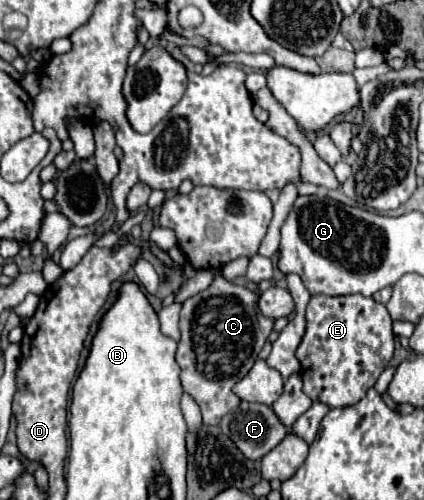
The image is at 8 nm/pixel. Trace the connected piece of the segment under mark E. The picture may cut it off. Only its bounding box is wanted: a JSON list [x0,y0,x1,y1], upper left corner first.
[297,295,395,409]

